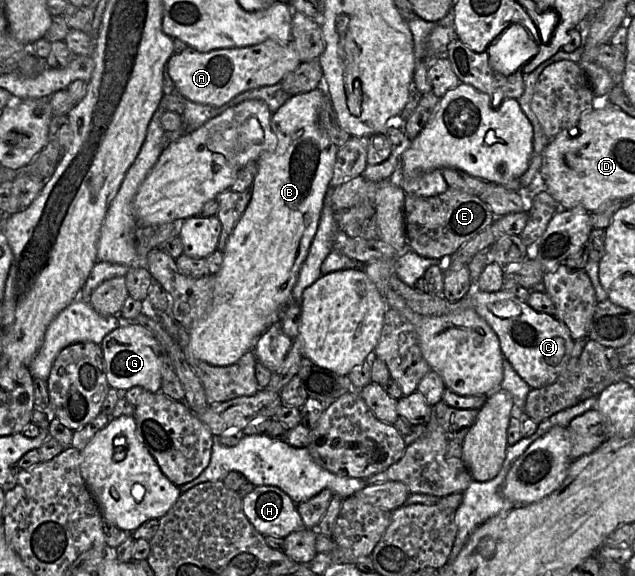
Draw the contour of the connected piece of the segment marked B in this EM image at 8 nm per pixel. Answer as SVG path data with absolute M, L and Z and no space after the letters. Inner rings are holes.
M318 87L306 93L291 96L276 112L271 116L271 128L277 137L275 149L264 152L257 161L258 171L252 183L252 196L243 215L235 225L231 235L226 243L223 253L223 264L221 270L213 276L213 305L210 313L190 332L190 347L193 354L200 360L212 366L229 366L236 363L244 354L254 351L256 341L277 322L281 323L281 317L285 308L292 301L292 290L297 282L302 264L306 260L311 243L317 232L321 212L324 205L325 196L330 187L330 181L333 176L334 164L338 147L318 126L319 109L323 104L325 94Z

